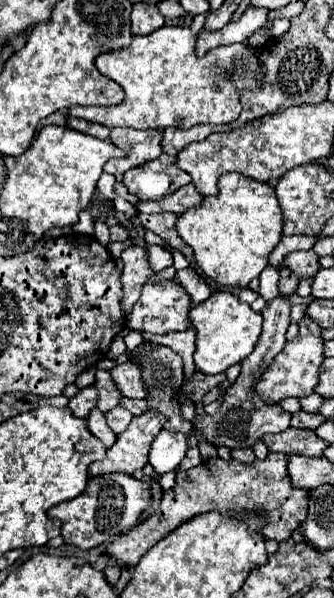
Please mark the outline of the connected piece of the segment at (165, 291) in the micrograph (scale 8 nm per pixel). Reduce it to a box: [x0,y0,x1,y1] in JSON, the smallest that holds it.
[128,280,192,334]

